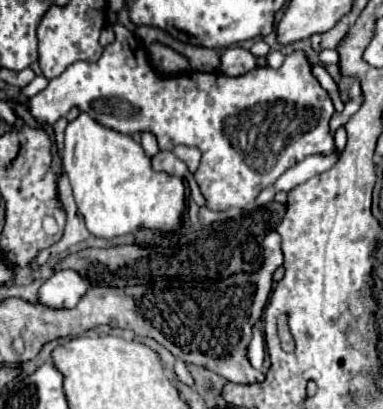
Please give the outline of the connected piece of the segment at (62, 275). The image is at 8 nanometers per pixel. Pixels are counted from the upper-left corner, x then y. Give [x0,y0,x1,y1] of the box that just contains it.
[36,271,90,309]

